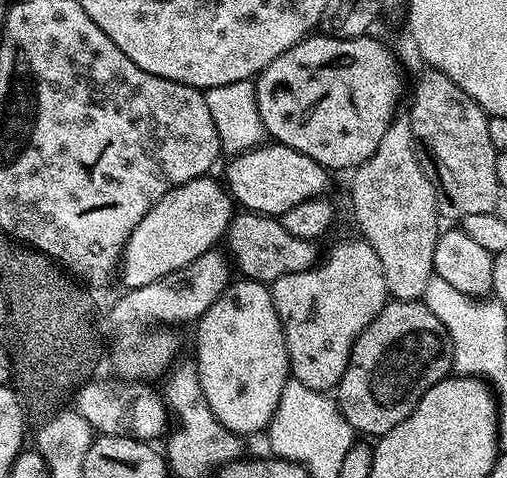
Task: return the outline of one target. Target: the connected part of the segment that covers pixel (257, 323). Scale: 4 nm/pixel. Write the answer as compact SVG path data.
M235 280L220 295L220 299L216 299L216 303L212 303L212 307L208 307L208 311L204 311L204 315L198 318L196 328L198 342L194 349L198 352L198 378L212 415L216 415L216 419L224 427L228 427L228 431L239 435L261 434L266 431L273 419L280 395L283 394L285 383L291 379L286 336L269 288L260 281Z

